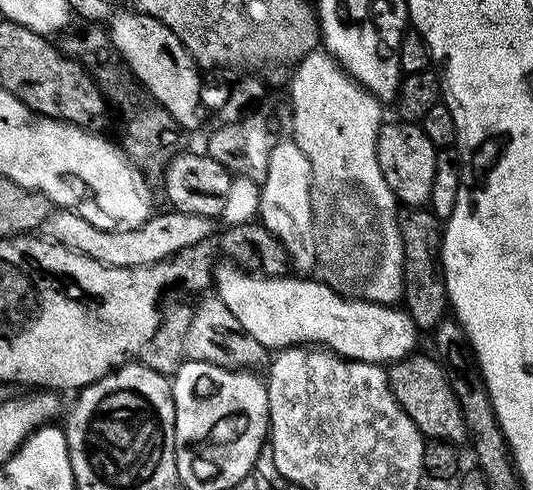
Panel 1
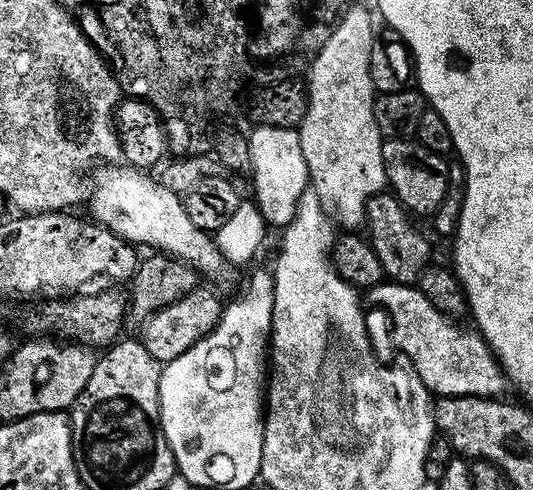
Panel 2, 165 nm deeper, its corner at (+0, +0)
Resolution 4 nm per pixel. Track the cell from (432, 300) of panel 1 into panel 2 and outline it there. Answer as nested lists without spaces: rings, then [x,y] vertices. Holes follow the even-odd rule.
[[[385,190],[372,196],[366,202],[364,211],[366,221],[366,239],[374,246],[374,254],[378,254],[378,262],[382,262],[382,270],[385,277],[394,284],[415,285],[429,267],[432,256],[432,248],[428,240],[412,225],[413,217],[409,215],[403,204]],[[412,219],[412,220],[411,220]]]

